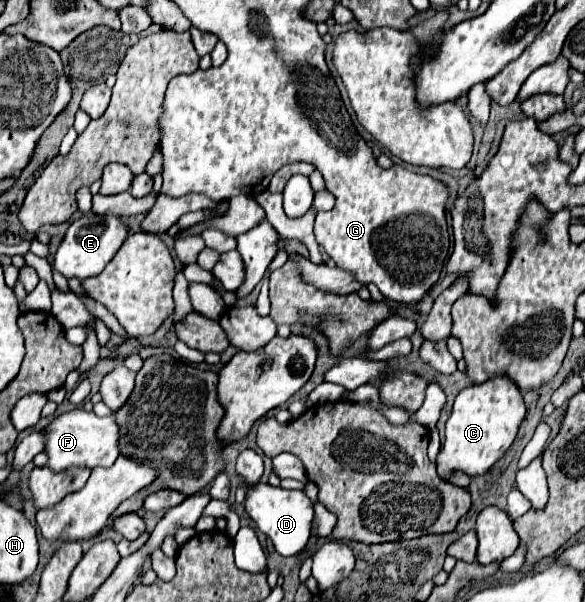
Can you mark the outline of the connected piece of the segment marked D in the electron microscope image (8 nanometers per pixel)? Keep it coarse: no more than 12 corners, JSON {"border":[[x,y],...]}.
{"border":[[246,486],[246,512],[280,556],[300,554],[314,508],[302,490]]}

